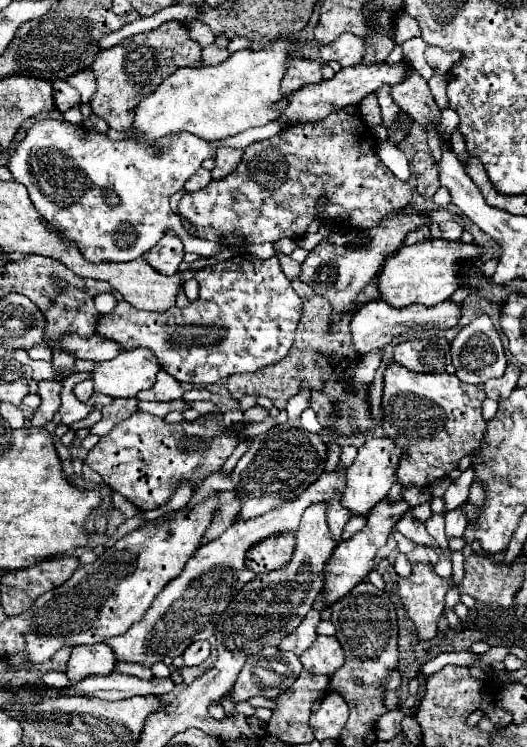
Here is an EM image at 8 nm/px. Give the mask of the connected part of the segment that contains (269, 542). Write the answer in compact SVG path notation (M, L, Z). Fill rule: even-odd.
M295 532L269 536L249 548L245 564L255 574L279 570L281 566L285 566L285 562L289 562L293 546L295 546Z

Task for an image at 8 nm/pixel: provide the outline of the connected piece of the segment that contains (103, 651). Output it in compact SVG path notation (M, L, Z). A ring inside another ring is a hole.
M103 642L103 644L97 644L97 646L77 646L77 648L73 648L65 672L71 680L71 684L75 684L85 676L91 676L91 674L105 676L111 670L115 670L115 654Z

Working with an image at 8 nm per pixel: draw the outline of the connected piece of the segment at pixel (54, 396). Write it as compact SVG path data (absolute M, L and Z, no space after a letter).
M41 380L39 382L39 396L41 396L41 404L31 420L33 426L37 428L43 428L51 418L53 414L59 410L61 406L61 382L59 380Z

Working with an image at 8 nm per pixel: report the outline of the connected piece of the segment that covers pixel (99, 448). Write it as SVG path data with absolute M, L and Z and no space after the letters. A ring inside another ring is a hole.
M255 404L249 410L229 410L219 414L203 414L197 420L169 424L147 412L135 412L127 420L119 422L109 434L101 436L99 444L87 452L85 462L101 474L107 486L123 494L139 510L155 510L165 506L183 482L191 482L195 490L207 476L219 472L233 450L249 442L235 428L241 420L261 422L269 416L269 410Z

